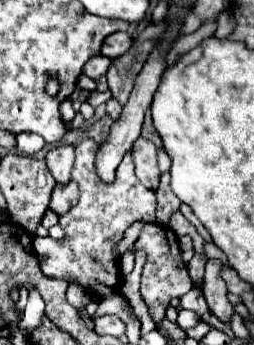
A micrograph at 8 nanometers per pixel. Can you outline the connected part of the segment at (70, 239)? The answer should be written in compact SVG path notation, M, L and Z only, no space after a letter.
M84 139L76 147L76 163L72 169L72 179L80 185L80 201L68 213L60 215L60 227L66 231L62 239L34 237L34 251L38 253L40 271L50 279L64 279L76 283L98 299L108 299L120 291L120 253L116 245L124 239L124 231L134 221L154 223L156 199L154 191L148 191L134 173L132 151L124 155L120 167L116 169L116 179L112 183L100 183L96 175L96 151L100 145L94 139Z

